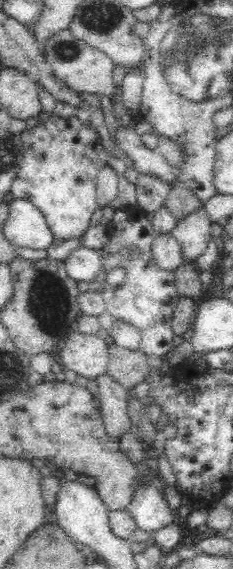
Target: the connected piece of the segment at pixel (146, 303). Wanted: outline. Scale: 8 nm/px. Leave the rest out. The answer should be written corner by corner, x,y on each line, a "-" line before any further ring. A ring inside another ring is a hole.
136,203
116,209
107,227
110,240
100,250
101,271
95,277
100,285
98,292
103,296
106,313
134,325
140,331
138,349
145,355
163,357
174,348
171,327
180,297
174,284
174,272
161,269
153,259
152,243
156,232
151,218
-
113,267
123,267
126,271
122,285
116,288
109,286
105,280
106,273

